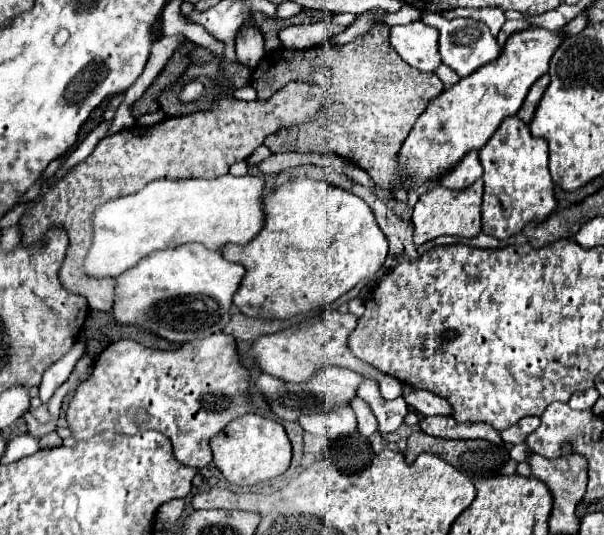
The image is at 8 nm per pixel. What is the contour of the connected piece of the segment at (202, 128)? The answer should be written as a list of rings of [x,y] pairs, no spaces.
[[[291,82],[287,86],[283,86],[273,98],[265,100],[265,102],[243,102],[237,98],[221,98],[213,110],[207,112],[195,112],[189,116],[177,116],[177,118],[165,118],[163,122],[143,128],[143,126],[135,126],[127,132],[119,132],[115,136],[107,136],[103,138],[93,154],[77,164],[67,178],[61,178],[53,188],[45,182],[41,196],[37,198],[37,204],[27,210],[23,214],[23,218],[19,220],[21,224],[21,242],[23,244],[35,244],[49,226],[57,224],[63,226],[67,230],[69,236],[69,248],[67,248],[67,256],[65,262],[59,270],[59,280],[63,284],[63,288],[67,288],[67,292],[83,296],[89,304],[91,310],[99,310],[99,312],[109,312],[111,310],[111,300],[113,300],[113,278],[99,278],[99,280],[91,280],[87,276],[83,276],[83,272],[79,272],[81,264],[83,264],[83,256],[87,254],[87,248],[91,244],[91,212],[111,200],[111,198],[119,198],[119,196],[127,196],[127,194],[135,194],[139,192],[143,186],[147,186],[153,180],[189,180],[189,178],[217,178],[229,172],[229,166],[241,160],[247,160],[257,146],[263,144],[263,140],[269,134],[275,134],[279,128],[289,128],[295,124],[303,124],[307,120],[311,120],[311,116],[319,110],[321,104],[321,90],[313,84],[307,82]]]

